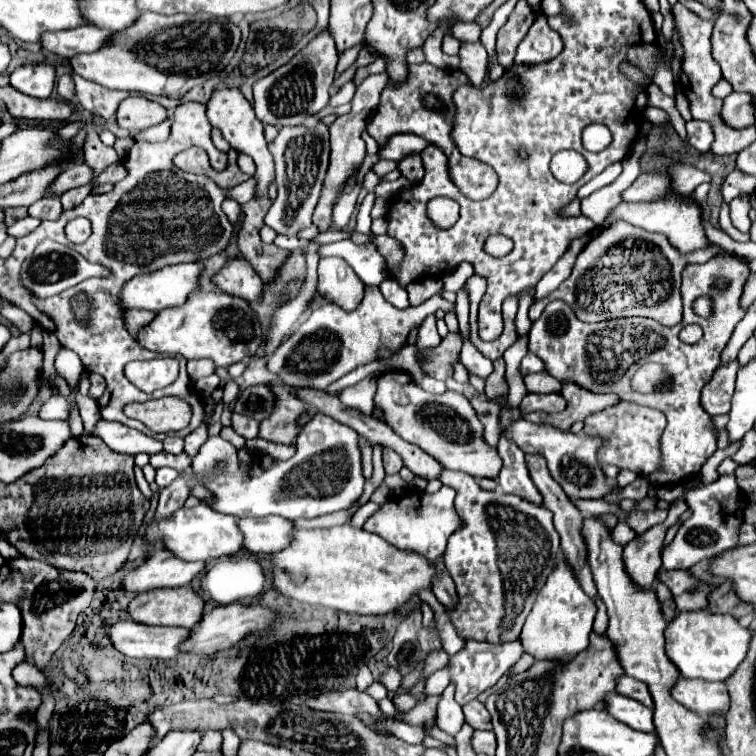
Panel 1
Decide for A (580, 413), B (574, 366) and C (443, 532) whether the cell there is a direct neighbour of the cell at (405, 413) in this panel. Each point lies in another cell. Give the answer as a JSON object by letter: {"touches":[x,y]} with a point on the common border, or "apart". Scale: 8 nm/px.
{"A":"apart","B":"apart","C":"apart"}

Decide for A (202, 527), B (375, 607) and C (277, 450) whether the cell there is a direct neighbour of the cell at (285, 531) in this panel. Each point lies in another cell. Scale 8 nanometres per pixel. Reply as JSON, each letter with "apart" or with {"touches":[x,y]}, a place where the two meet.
{"A":{"touches":[242,534]},"B":{"touches":[287,546]},"C":"apart"}

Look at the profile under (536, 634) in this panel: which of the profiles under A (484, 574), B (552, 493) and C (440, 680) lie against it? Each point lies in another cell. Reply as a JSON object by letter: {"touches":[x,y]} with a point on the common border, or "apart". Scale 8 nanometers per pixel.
{"A":{"touches":[537,596]},"B":{"touches":[576,579]},"C":{"touches":[522,646]}}

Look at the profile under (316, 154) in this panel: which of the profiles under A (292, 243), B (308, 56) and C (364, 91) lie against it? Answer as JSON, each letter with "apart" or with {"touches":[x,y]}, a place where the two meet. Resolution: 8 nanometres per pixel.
{"A":{"touches":[286,235]},"B":{"touches":[292,126]},"C":{"touches":[324,175]}}

